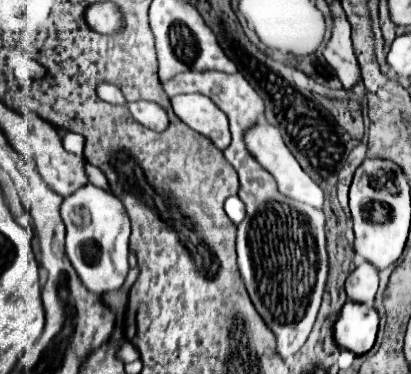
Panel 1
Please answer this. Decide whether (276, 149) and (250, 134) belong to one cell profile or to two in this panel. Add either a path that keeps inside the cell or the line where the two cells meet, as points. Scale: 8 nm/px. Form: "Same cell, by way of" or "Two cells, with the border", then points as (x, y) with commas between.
Same cell, by way of (267, 141)

